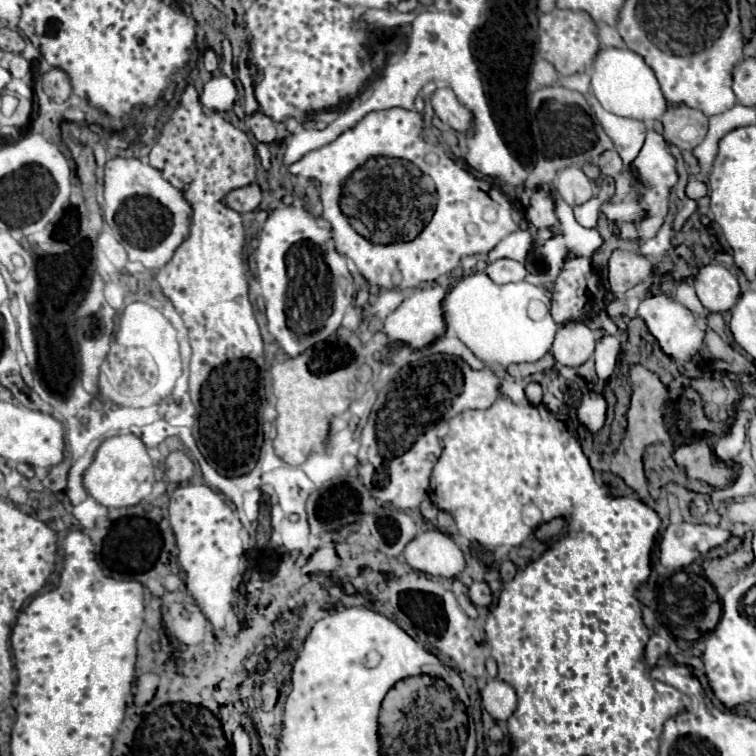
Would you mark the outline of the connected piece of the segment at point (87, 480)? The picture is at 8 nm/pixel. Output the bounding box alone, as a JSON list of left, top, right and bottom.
[84,434,154,508]

